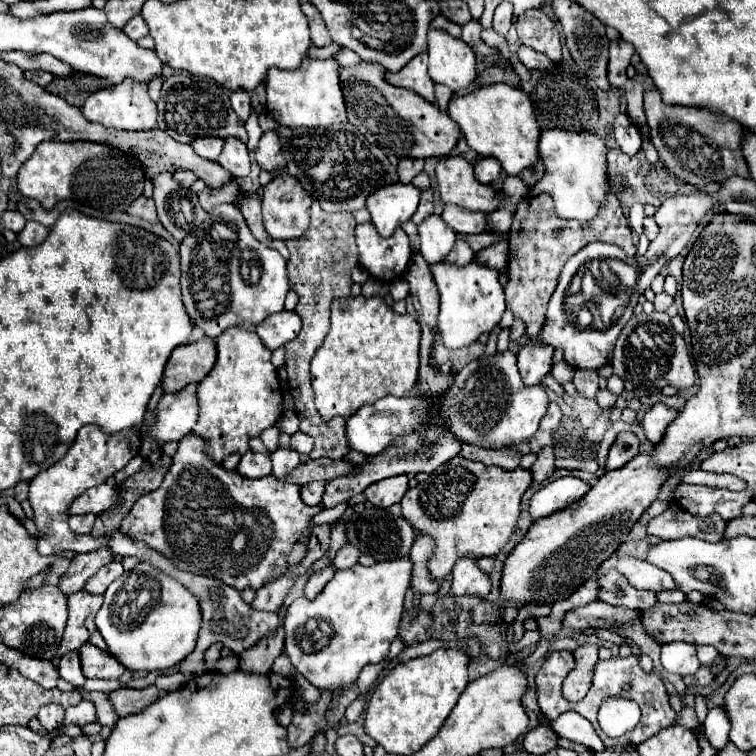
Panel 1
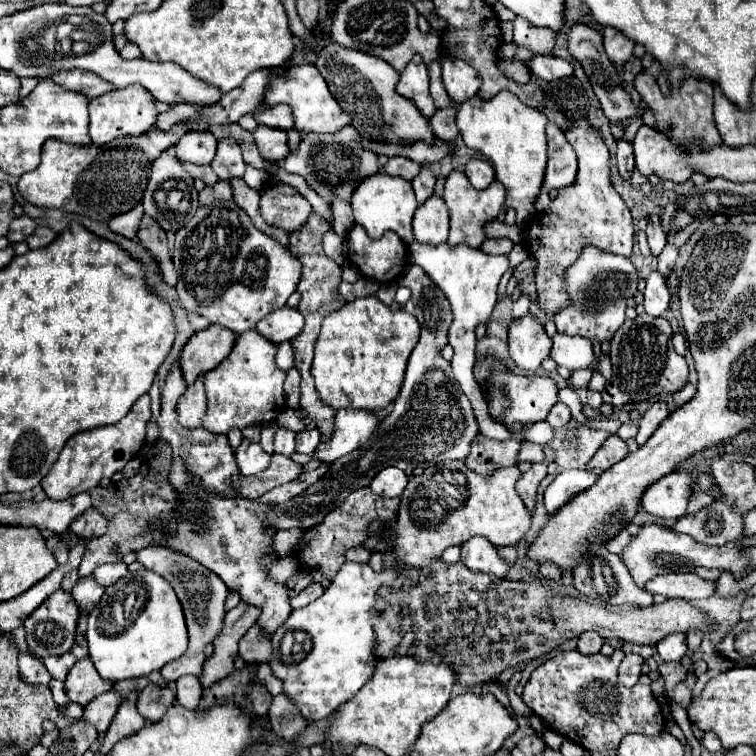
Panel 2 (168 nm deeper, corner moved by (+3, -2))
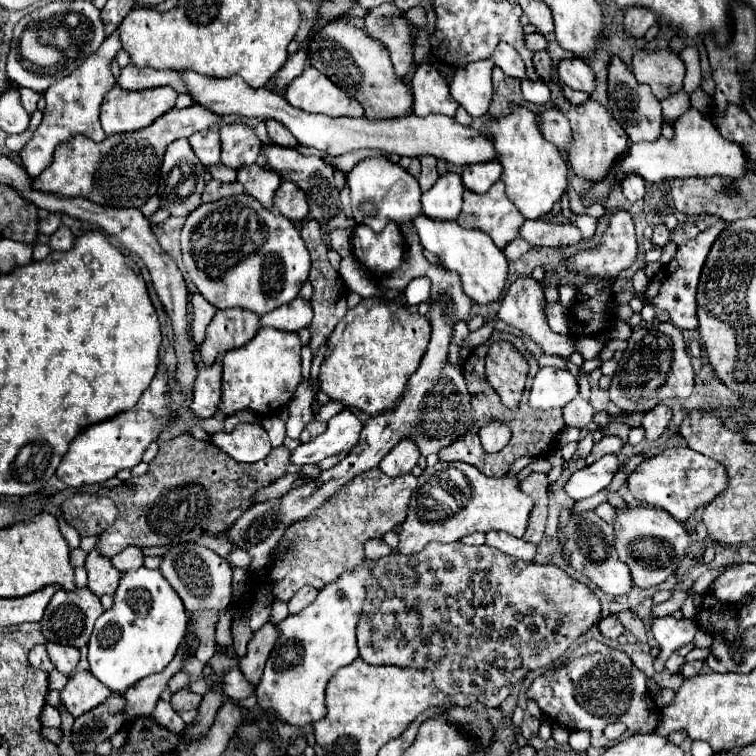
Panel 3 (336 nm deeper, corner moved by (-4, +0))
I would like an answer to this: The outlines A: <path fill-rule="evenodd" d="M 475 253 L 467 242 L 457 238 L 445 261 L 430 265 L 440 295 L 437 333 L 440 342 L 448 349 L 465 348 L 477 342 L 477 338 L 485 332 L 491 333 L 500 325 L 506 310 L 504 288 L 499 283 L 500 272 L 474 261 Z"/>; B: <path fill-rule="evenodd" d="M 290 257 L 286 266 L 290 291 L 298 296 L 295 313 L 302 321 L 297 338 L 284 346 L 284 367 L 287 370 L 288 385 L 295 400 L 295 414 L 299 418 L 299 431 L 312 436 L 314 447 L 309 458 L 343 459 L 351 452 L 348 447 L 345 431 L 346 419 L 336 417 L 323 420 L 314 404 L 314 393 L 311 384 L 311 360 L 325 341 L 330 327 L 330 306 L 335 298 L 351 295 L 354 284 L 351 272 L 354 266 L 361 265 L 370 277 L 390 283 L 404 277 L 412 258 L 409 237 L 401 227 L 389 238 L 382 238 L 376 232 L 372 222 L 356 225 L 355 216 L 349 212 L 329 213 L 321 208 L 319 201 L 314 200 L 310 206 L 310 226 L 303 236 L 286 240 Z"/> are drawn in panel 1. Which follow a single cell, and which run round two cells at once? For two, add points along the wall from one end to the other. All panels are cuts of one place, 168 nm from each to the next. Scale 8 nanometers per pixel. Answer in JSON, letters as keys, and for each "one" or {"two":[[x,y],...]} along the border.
{"A":{"two":[[445,261],[458,266],[464,265],[471,260],[473,261]]},"B":{"two":[[356,225],[353,233],[358,252],[358,262],[360,264]]}}

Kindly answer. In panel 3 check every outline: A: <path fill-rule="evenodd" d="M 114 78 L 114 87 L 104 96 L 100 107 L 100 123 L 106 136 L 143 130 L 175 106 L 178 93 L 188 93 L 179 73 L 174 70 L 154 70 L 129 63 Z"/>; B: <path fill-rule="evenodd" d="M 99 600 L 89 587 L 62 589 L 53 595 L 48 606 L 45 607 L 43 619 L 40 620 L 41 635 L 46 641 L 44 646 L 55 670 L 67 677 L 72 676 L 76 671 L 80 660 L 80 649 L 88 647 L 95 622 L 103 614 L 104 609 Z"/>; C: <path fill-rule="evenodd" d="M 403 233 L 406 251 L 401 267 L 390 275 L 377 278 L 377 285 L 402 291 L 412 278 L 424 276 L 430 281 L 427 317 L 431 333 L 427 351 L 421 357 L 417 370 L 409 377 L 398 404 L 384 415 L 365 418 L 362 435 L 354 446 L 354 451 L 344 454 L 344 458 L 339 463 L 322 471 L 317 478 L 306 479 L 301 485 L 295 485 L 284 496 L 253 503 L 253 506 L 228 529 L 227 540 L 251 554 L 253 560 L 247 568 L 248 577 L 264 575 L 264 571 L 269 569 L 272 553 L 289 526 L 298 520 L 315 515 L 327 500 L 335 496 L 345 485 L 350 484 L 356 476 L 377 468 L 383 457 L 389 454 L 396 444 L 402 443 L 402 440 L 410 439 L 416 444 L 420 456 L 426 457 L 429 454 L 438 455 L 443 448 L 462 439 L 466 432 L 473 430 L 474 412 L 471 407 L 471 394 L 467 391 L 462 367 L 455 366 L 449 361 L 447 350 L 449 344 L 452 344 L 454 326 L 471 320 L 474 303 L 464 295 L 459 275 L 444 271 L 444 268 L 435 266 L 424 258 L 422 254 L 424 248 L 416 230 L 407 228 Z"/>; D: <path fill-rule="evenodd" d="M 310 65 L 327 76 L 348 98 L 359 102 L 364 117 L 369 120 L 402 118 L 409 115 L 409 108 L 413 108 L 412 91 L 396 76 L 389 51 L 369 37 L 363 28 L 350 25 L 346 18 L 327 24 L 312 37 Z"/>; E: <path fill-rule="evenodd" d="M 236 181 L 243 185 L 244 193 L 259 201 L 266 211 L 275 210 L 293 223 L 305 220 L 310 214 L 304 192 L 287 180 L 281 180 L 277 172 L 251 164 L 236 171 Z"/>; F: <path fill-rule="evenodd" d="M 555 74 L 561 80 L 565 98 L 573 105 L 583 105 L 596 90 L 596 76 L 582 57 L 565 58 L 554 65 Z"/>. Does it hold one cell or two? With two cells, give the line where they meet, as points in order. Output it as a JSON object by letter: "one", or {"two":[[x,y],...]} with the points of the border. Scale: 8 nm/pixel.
{"A":{"two":[[114,87],[138,90],[166,85],[178,92]]},"B":{"two":[[46,642],[51,641],[71,645],[79,649]]},"C":"one","D":"one","E":{"two":[[282,181],[274,189],[274,209]]},"F":{"two":[[563,85],[585,91],[589,95]]}}

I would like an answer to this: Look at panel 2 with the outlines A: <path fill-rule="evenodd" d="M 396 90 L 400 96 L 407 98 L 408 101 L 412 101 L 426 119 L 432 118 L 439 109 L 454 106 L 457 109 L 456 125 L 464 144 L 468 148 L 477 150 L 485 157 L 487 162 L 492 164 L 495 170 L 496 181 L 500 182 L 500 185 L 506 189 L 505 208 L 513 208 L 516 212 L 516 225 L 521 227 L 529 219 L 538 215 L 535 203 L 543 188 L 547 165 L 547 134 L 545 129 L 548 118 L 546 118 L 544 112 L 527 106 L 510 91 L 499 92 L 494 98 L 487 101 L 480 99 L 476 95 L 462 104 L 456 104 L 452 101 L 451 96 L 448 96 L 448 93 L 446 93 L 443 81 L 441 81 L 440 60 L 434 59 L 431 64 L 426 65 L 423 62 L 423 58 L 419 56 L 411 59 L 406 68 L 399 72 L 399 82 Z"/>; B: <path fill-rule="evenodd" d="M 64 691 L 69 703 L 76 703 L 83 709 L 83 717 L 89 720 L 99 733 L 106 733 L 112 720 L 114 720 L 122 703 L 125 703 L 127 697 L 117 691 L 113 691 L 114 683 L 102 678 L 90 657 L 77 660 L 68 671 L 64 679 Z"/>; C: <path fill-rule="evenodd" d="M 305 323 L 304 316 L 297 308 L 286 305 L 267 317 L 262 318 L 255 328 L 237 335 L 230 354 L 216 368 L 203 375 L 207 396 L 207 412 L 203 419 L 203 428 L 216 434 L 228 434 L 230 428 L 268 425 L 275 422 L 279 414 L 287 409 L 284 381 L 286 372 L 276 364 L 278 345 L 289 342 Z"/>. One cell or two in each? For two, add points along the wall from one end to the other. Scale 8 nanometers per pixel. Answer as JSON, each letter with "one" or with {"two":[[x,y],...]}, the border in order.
{"A":{"two":[[427,65],[428,91],[438,109]]},"B":{"two":[[112,690],[109,689],[94,697],[82,708]]},"C":{"two":[[255,328],[259,333],[277,345]]}}

